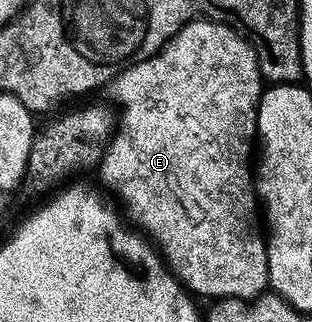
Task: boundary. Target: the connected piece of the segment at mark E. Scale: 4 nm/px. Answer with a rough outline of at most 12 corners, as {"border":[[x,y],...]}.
{"border":[[187,21],[109,86],[97,169],[192,295],[264,293],[265,79]]}

